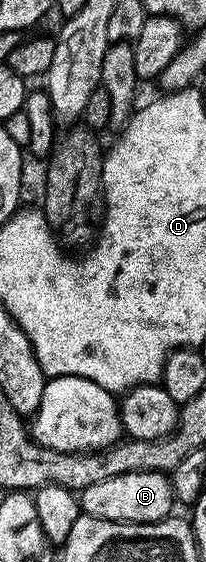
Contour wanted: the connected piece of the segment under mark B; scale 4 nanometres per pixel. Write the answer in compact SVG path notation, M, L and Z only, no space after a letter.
M160 470L108 476L108 480L96 480L96 484L88 484L88 488L80 492L82 514L113 522L160 522L171 517L173 506L176 506L174 485Z

